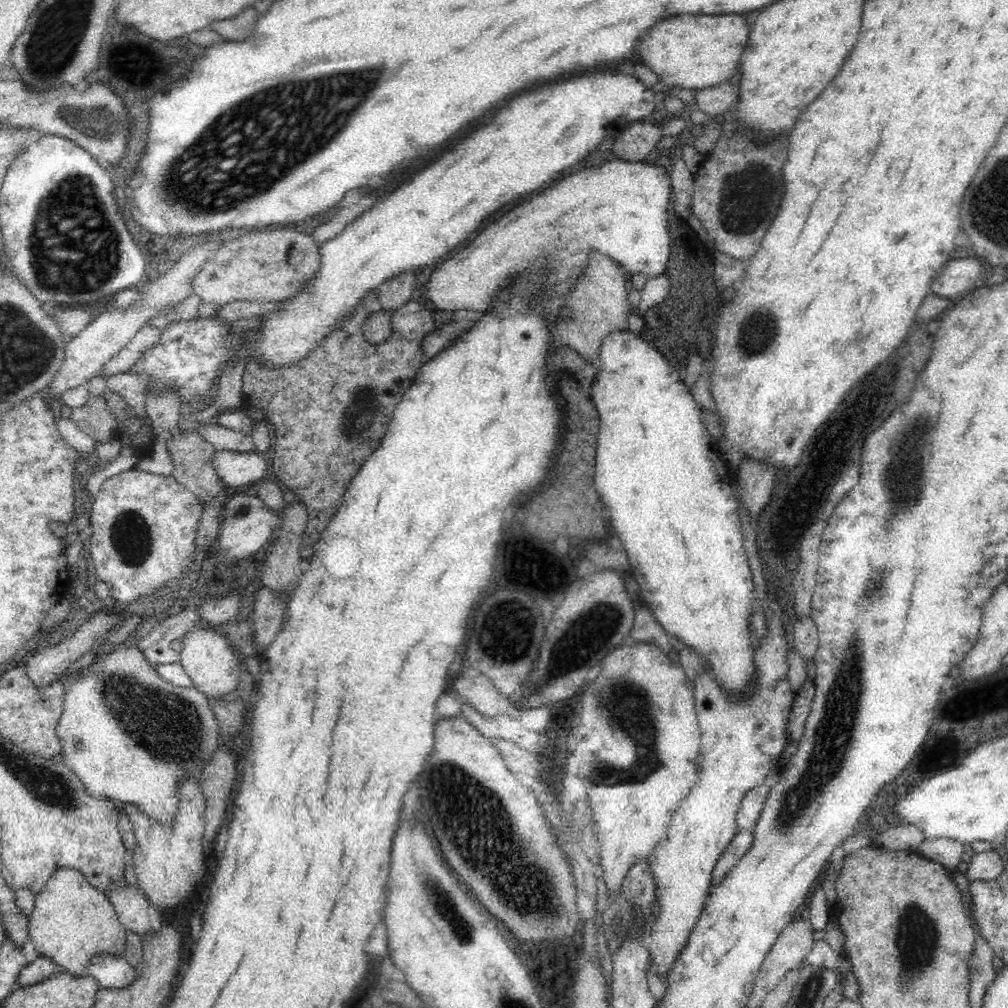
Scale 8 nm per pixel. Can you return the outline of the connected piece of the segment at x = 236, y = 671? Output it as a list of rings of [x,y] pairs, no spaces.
[[[196,625],[181,638],[183,647],[179,652],[180,663],[191,680],[191,686],[202,693],[208,701],[220,702],[237,691],[240,682],[241,660],[226,645],[222,635]]]

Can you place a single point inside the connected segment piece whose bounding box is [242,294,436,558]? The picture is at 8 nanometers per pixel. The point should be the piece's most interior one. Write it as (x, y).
(321, 443)

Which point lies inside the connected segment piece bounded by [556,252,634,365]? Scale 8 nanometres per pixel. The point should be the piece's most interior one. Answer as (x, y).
(598, 305)

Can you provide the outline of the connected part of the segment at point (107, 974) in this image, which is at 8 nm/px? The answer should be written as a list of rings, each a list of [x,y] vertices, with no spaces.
[[[104,955],[94,957],[87,966],[88,974],[92,975],[100,988],[122,990],[129,987],[137,977],[134,969],[124,958]]]

